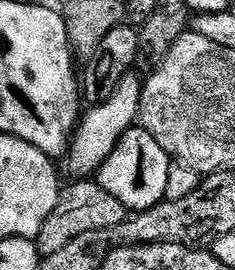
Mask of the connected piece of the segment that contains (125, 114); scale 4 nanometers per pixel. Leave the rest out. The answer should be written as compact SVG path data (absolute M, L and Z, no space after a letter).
M133 73L125 75L123 81L119 81L119 85L110 99L90 106L82 114L75 132L75 138L67 152L69 167L77 174L74 176L96 176L97 172L101 170L101 166L107 161L107 157L111 157L115 145L119 145L123 133L127 133L130 127L138 122L141 113L143 83L140 78L137 80L135 76L136 74Z

